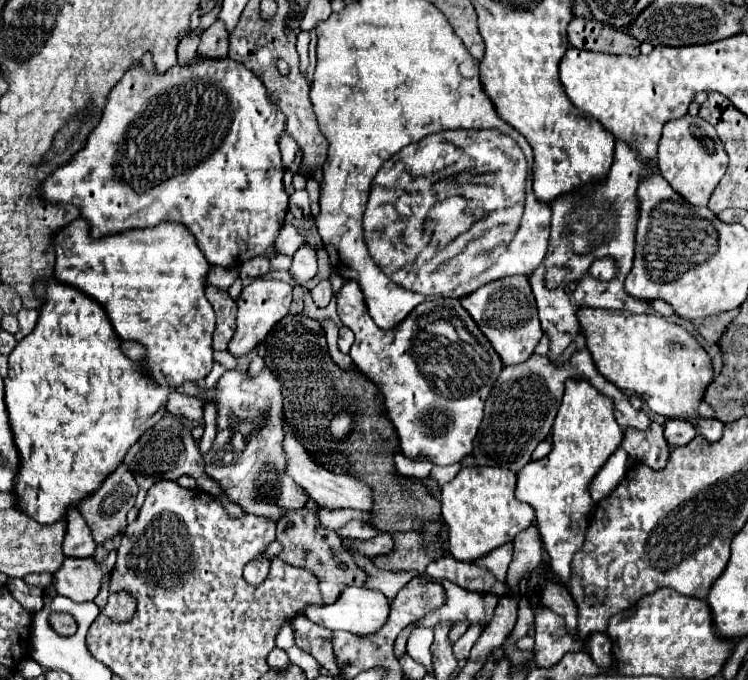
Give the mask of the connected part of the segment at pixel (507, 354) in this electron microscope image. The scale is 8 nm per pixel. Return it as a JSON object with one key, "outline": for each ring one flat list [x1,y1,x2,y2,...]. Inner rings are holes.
{"outline":[[525,275,503,277,493,283,487,283,471,295,463,297,461,303,477,321,477,325,481,325,481,331,491,341,491,345,495,347,505,365,517,365,529,359,535,345,543,337,543,329,537,317,537,303,533,299,529,277]]}

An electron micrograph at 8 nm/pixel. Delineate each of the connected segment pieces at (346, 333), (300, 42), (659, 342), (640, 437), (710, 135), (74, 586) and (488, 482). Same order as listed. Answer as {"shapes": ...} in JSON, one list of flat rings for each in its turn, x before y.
{"shapes":[[[343,325,343,327,339,329,339,349,341,349,343,353,349,353,351,345,353,345,353,333,351,333,349,327]],[[299,31,299,35,297,35,297,49,299,49,299,57,301,57,303,71,307,71,307,69,309,69,309,59,307,59,307,49,309,49,309,33,311,33,311,31]],[[581,309,579,323,597,369,623,391,633,391,657,415,695,419,707,441,719,441,725,423,699,415,705,389,713,381,713,365,701,343,677,323,655,315,629,315,621,311]],[[655,421,649,425,647,431,637,431,629,427,625,431,621,447,637,461,651,465,651,469,663,469,669,457,669,445,663,439,663,427]],[[683,115,679,119,671,119,665,123,661,141,659,141,659,155,657,165,661,175,679,191,689,203,693,205,707,205,713,189,717,187,719,179,727,169,727,153,721,145,721,139,711,123,701,119,699,115]],[[122,532,113,539,115,549,109,553,109,559,103,565,95,565,95,561,91,561,91,557,87,557,87,559,65,557,63,565,53,575,53,585,55,585,57,593,73,599,77,603,93,601,97,591,99,591,101,577,107,571,111,571,115,565,117,547,120,545,124,534]],[[473,465,463,467,457,477,443,487,443,517,449,529,449,553,459,561,475,561,489,551,513,541,515,535,533,523,533,509,515,497,517,473,503,467]]]}

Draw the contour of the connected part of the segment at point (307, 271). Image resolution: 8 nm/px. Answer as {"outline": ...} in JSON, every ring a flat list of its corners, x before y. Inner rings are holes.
{"outline":[[301,245,293,255,289,275,297,287,303,287,307,281,311,281,317,275,317,251,309,245]]}

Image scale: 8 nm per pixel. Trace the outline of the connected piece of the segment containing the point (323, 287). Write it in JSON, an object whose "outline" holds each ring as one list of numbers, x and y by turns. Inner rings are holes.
{"outline":[[321,281,317,287,311,289,313,293,313,299,319,307,325,307,329,303,329,299,333,297,333,291,331,291,331,283,329,281]]}

